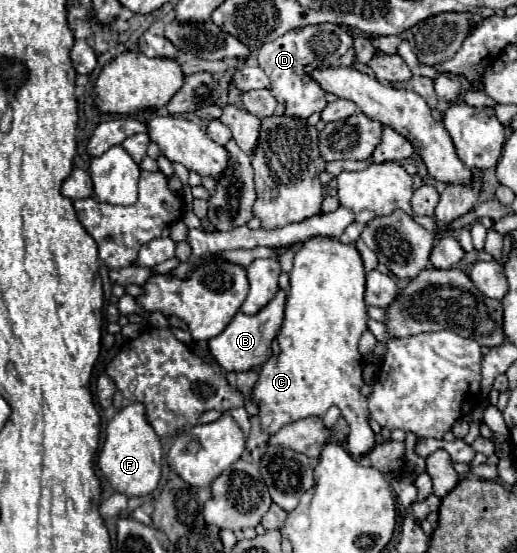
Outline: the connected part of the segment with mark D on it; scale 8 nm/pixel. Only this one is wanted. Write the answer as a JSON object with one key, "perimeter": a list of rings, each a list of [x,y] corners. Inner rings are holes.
{"perimeter":[[[317,24],[317,26],[303,26],[295,28],[281,38],[263,44],[257,50],[257,64],[259,68],[271,78],[269,92],[273,98],[285,106],[287,116],[295,118],[309,118],[315,112],[321,112],[327,106],[325,90],[305,72],[305,66],[351,66],[355,62],[353,38],[335,24]]]}

